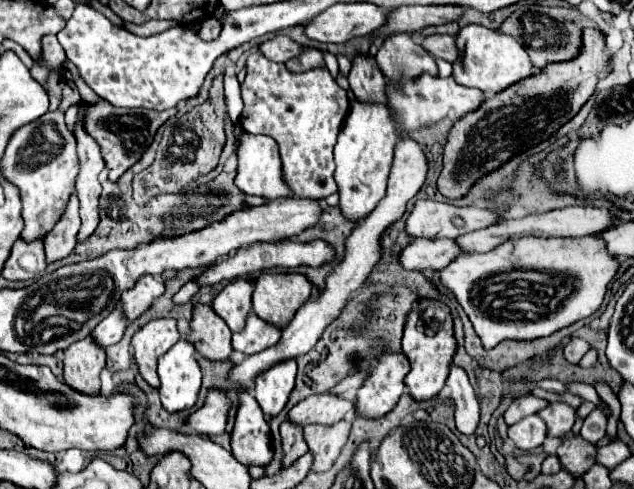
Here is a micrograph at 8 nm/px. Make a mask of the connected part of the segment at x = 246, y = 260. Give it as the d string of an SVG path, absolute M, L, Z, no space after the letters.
M280 240L280 242L260 242L258 246L250 246L250 248L242 248L234 254L228 254L228 258L220 258L220 262L216 262L214 266L210 266L200 278L198 282L188 282L184 284L176 294L174 294L174 302L176 304L184 304L188 302L200 286L204 284L216 284L220 280L234 280L240 276L248 276L250 272L258 272L258 270L268 270L274 266L282 266L282 268L294 268L294 266L322 266L324 262L330 262L334 258L334 248L326 242L308 242L308 244L300 244L300 242L292 242L292 240Z

